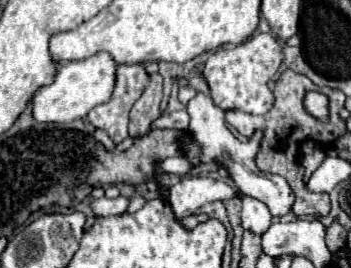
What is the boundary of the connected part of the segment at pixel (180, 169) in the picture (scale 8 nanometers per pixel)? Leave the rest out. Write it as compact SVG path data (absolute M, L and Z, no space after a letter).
M176 155L176 157L168 157L160 163L160 169L168 175L184 175L192 165L186 161L186 157Z

